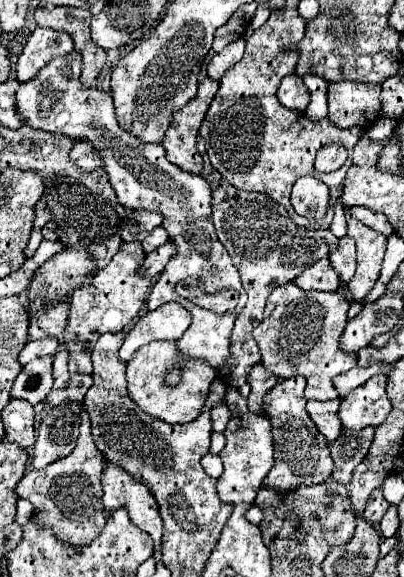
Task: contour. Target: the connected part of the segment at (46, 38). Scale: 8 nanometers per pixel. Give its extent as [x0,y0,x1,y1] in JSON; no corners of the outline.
[17,29,73,83]

